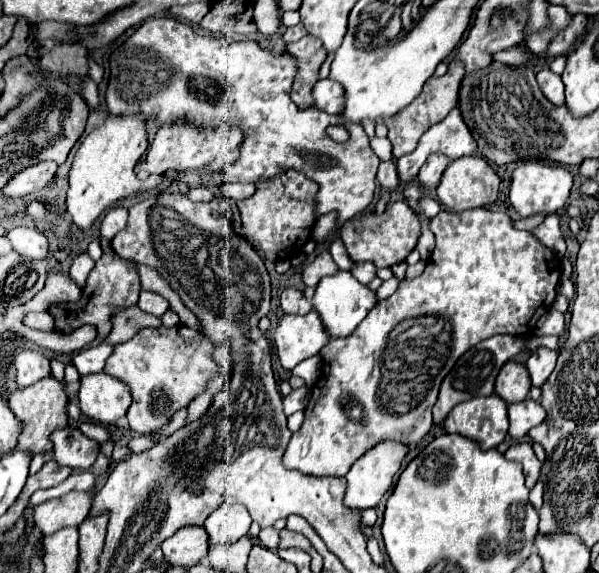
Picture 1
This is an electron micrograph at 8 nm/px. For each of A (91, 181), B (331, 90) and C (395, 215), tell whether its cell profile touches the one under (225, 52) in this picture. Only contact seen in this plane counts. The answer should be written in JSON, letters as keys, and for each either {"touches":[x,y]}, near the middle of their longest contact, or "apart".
{"A":{"touches":[129,114]},"B":{"touches":[326,111]},"C":{"touches":[352,218]}}

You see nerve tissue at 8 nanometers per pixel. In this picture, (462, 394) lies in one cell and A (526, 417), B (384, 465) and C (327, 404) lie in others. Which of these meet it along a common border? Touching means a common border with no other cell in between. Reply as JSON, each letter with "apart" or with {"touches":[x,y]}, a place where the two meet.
{"A":"apart","B":"apart","C":{"touches":[458,359]}}

